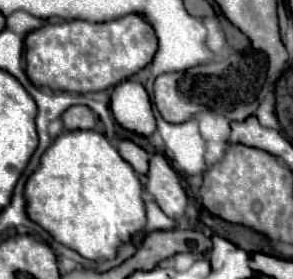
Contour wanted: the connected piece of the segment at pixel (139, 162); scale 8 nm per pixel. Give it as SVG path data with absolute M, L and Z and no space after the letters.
M121 140L117 146L123 160L127 160L137 174L147 174L147 152L131 140Z

